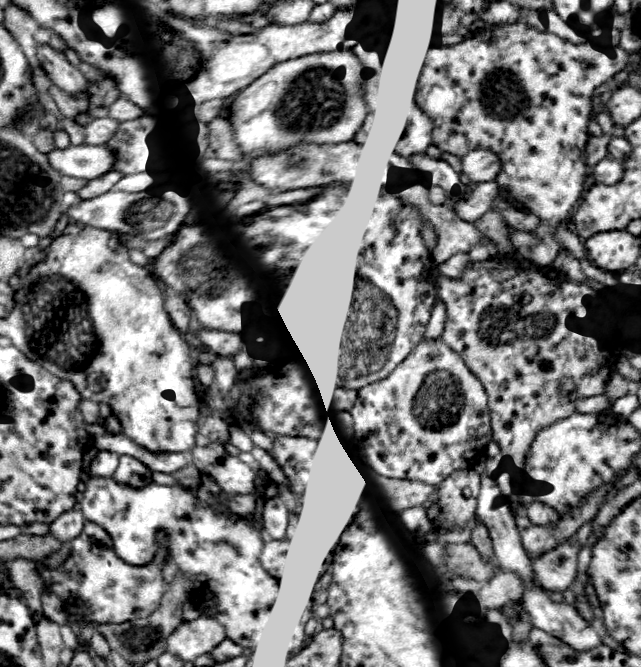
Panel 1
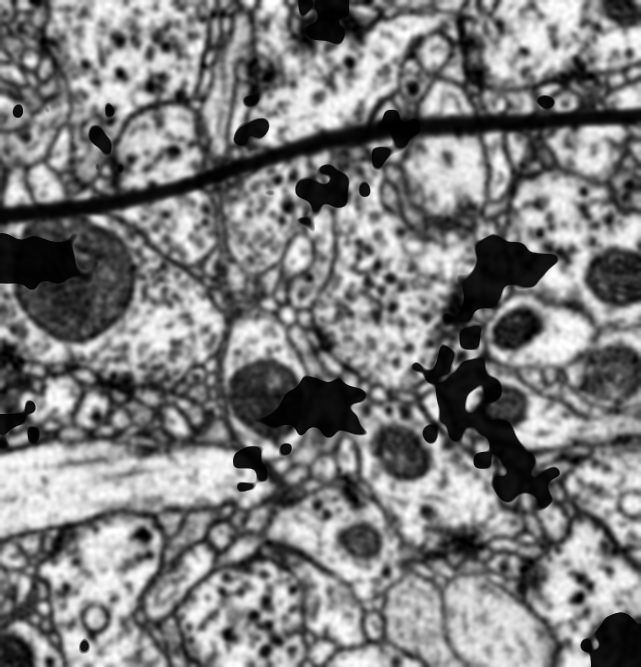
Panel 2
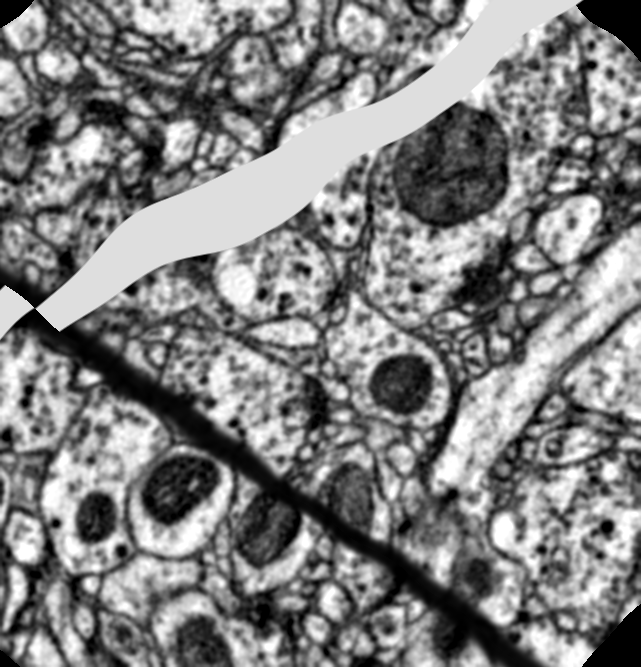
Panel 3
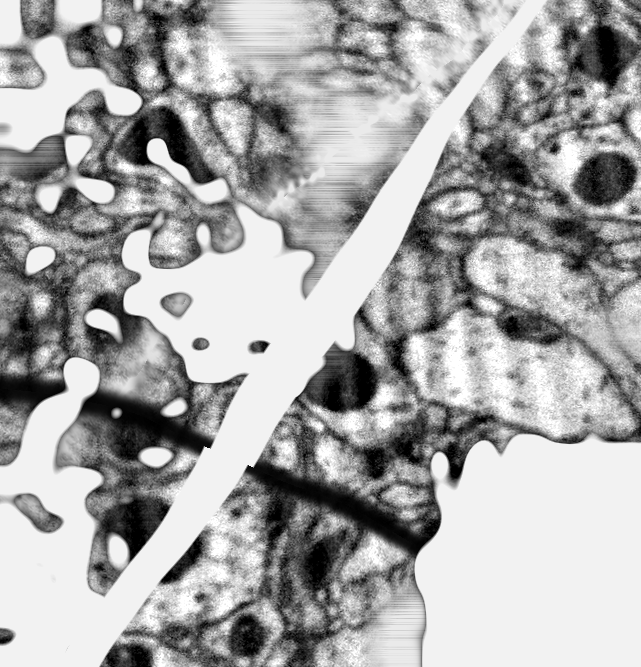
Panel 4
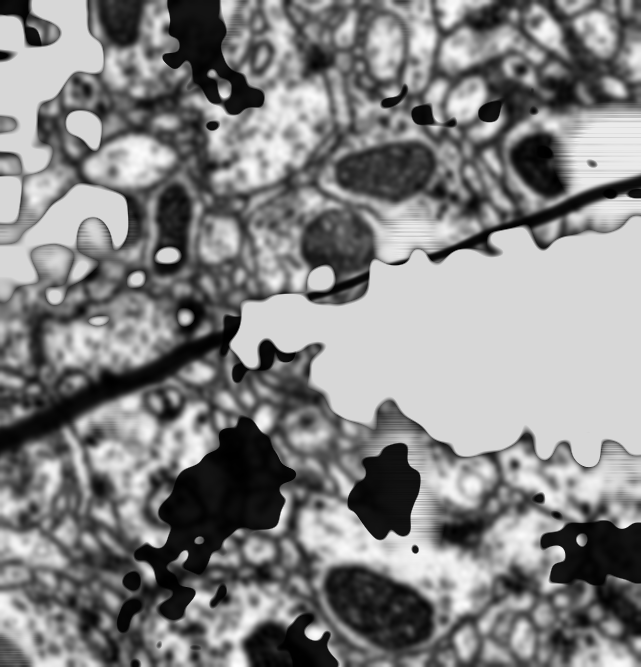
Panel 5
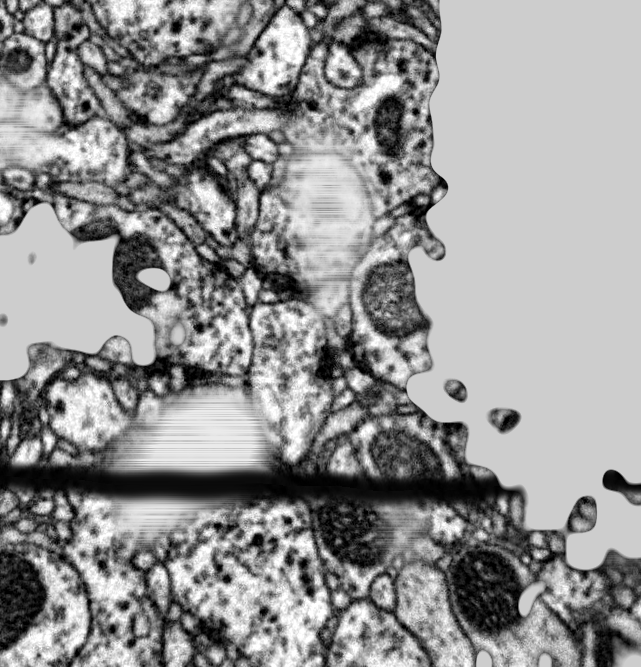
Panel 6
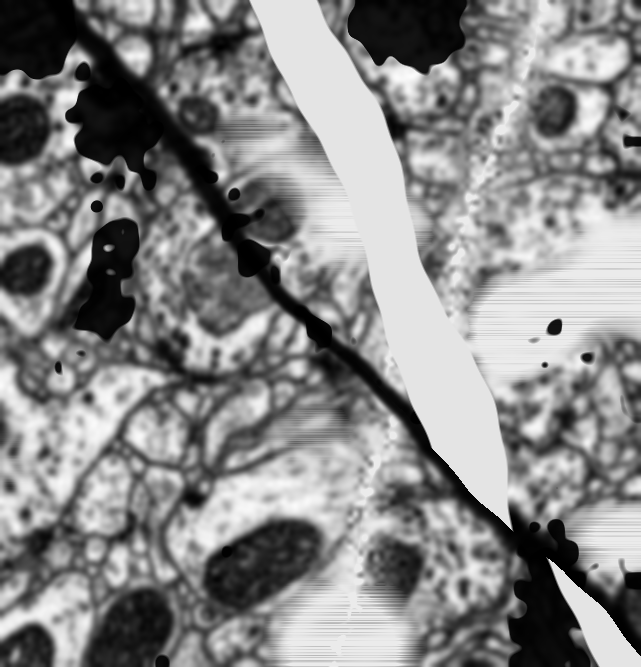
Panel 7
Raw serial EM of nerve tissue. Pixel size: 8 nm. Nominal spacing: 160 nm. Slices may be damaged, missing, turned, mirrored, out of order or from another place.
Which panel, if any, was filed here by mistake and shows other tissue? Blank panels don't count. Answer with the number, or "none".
4

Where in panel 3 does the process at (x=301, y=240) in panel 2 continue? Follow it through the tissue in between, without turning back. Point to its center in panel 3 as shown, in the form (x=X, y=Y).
(x=291, y=333)

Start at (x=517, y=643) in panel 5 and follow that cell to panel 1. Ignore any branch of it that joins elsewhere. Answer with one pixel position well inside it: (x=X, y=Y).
(x=91, y=162)

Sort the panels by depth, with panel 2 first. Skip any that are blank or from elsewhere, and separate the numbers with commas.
2, 3, 6, 1, 7, 5

